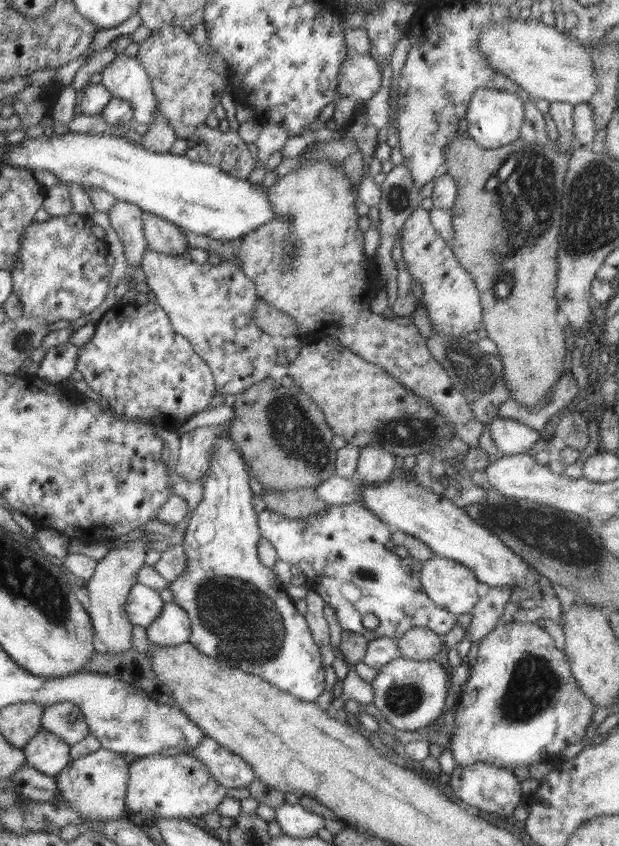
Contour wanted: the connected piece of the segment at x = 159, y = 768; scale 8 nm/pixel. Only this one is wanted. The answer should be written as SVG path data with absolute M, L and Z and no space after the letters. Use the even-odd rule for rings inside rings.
M191 751L166 756L164 753L138 757L129 764L129 779L125 796L127 818L139 823L160 818L188 819L217 810L226 797L226 788L213 779L208 767Z

